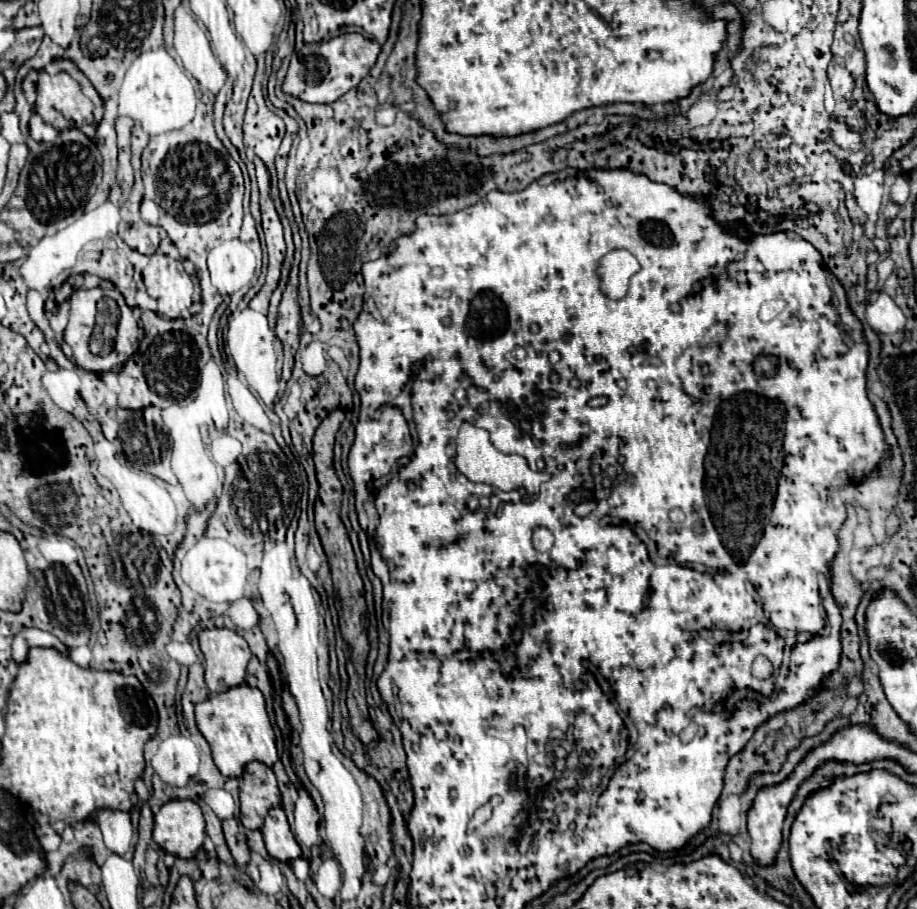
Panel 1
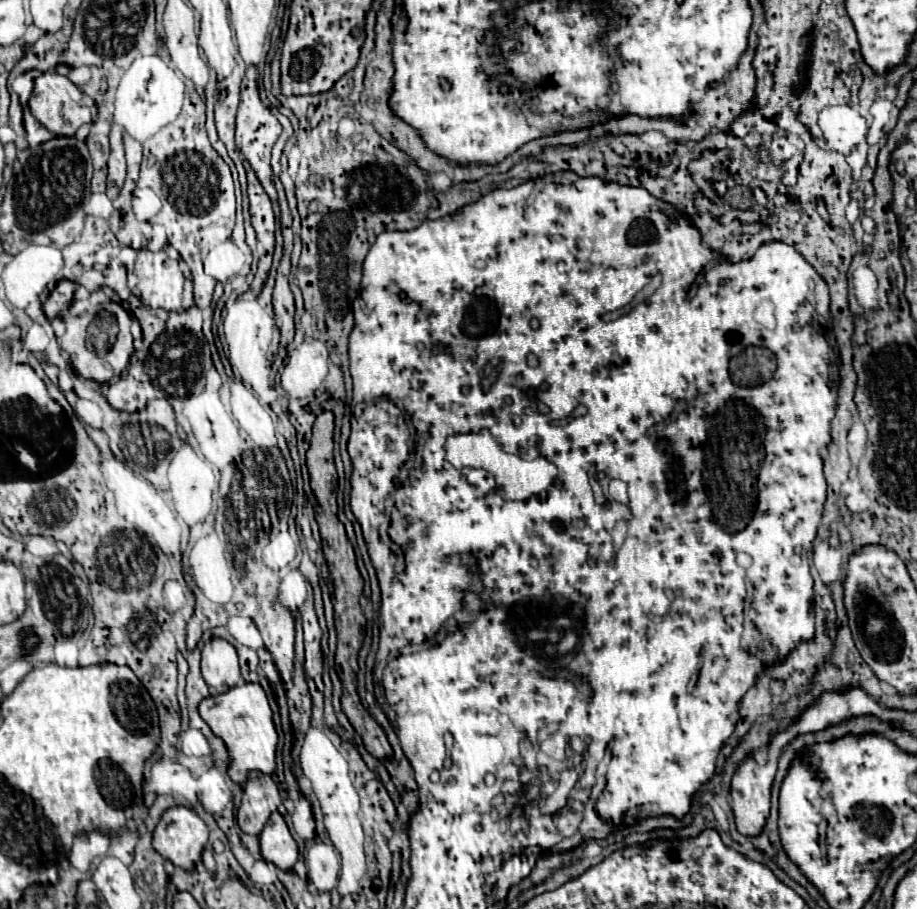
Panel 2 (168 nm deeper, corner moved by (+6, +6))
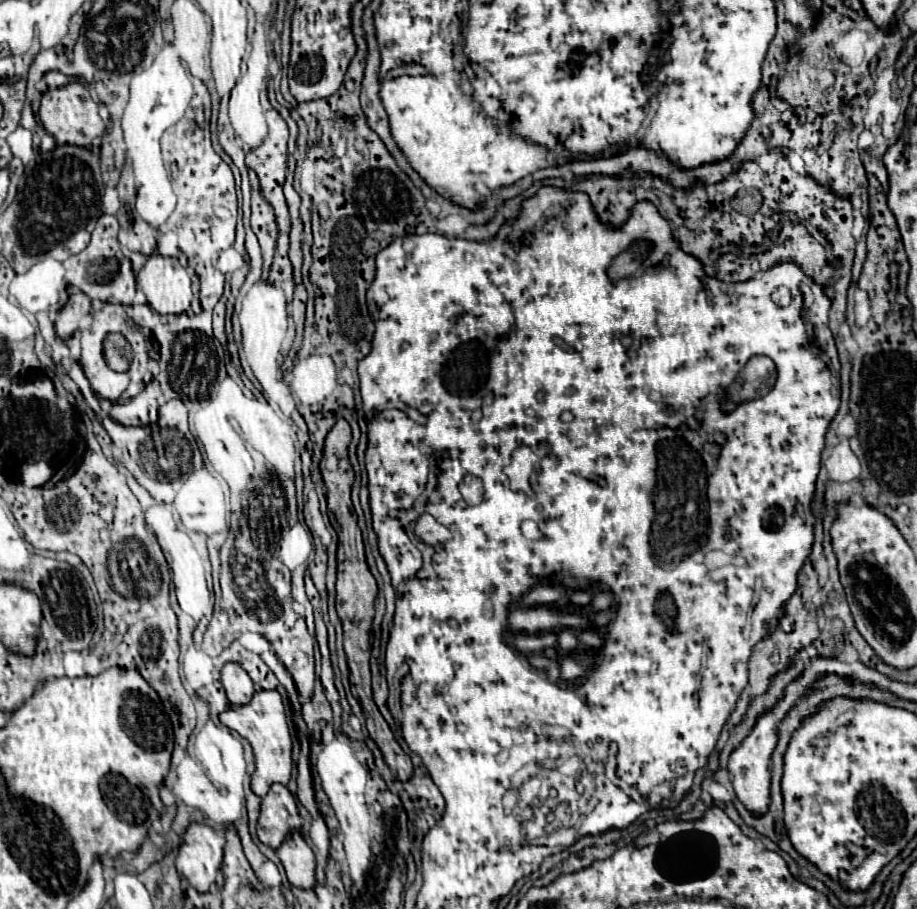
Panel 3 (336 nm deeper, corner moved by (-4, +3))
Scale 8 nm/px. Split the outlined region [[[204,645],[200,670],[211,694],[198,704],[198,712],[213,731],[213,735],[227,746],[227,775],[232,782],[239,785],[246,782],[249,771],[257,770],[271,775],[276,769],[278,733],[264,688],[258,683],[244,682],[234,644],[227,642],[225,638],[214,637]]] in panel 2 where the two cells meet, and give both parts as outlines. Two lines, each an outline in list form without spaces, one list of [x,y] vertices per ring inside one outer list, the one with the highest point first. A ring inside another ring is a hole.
[[[211,638],[203,646],[201,674],[211,694],[224,693],[244,683],[240,673],[239,655],[231,642],[225,638]]]
[[[242,683],[229,688],[224,693],[210,694],[198,704],[198,712],[203,721],[227,746],[229,762],[227,775],[232,782],[243,785],[249,771],[257,770],[265,774],[275,771],[275,752],[278,744],[278,733],[273,714],[264,688],[258,683]]]

